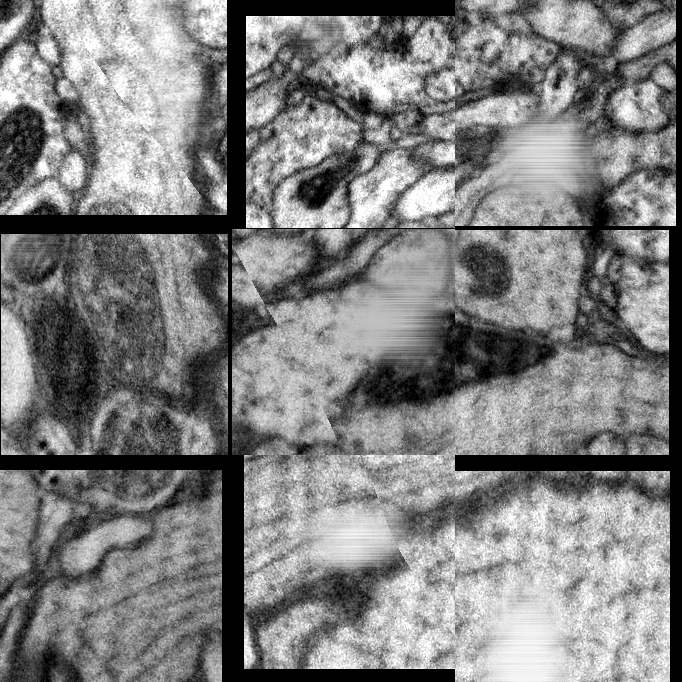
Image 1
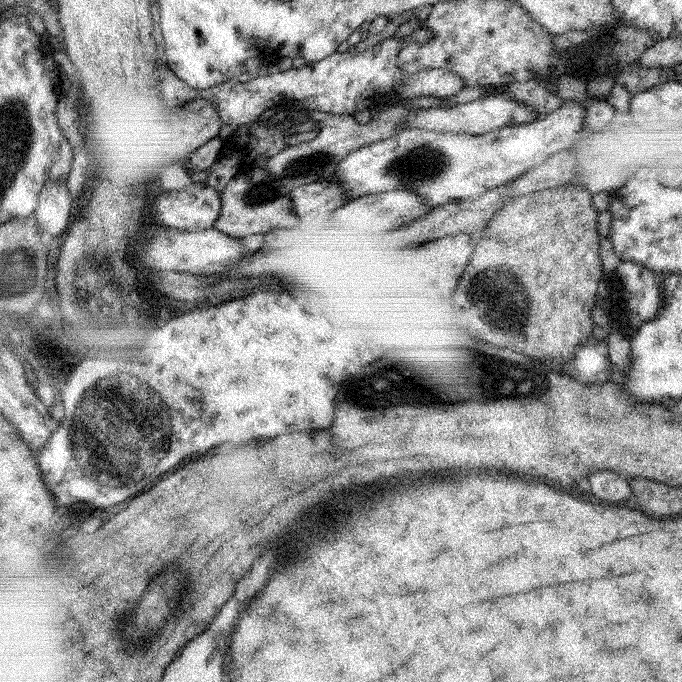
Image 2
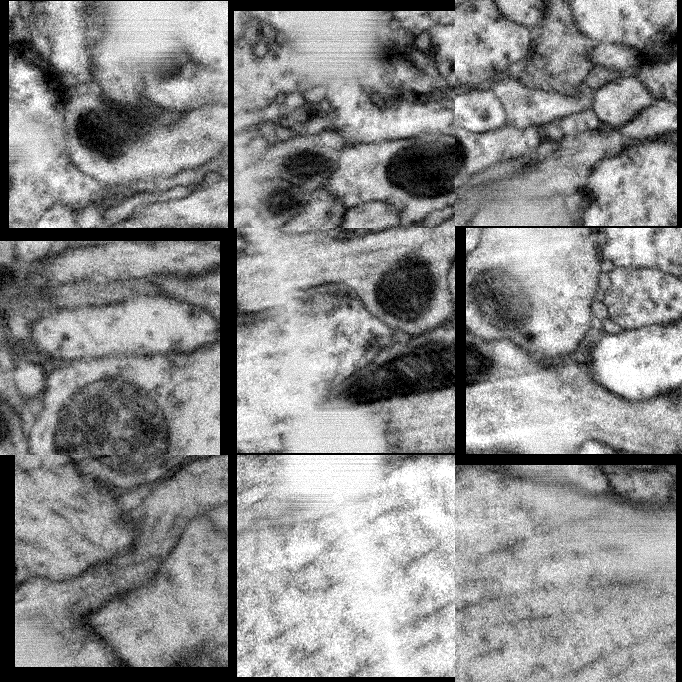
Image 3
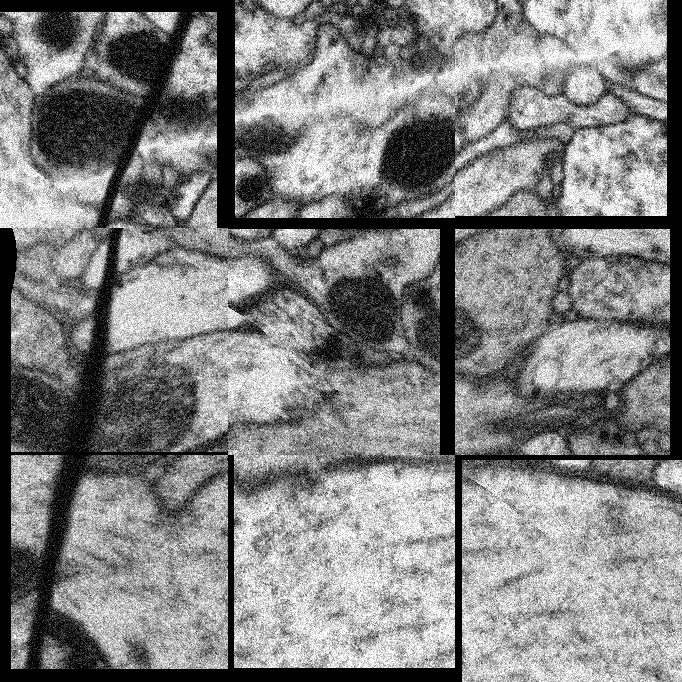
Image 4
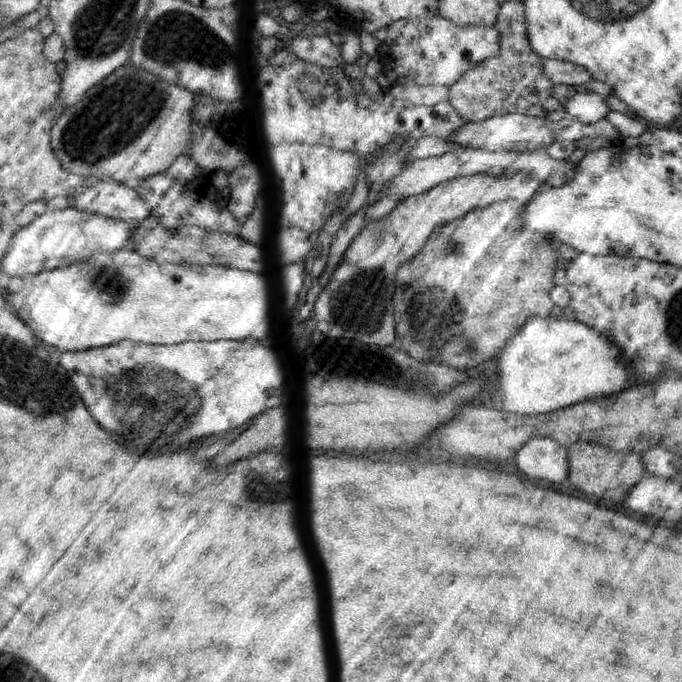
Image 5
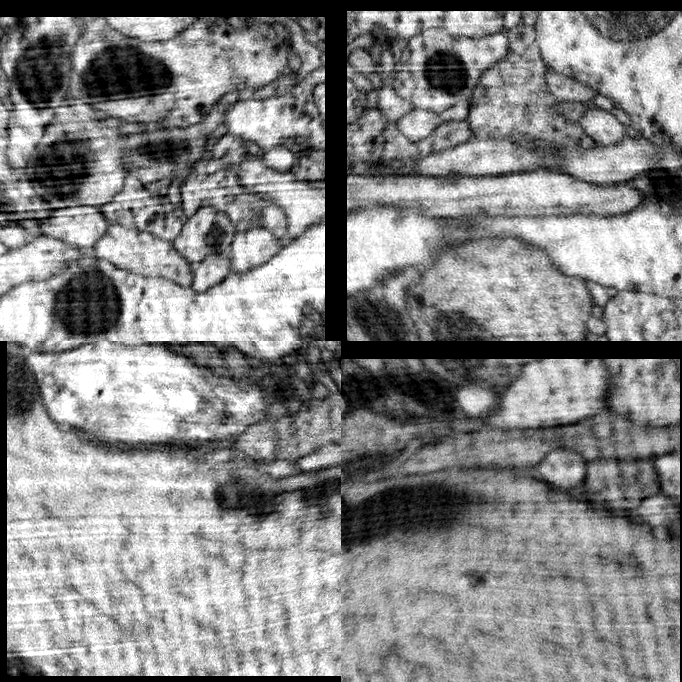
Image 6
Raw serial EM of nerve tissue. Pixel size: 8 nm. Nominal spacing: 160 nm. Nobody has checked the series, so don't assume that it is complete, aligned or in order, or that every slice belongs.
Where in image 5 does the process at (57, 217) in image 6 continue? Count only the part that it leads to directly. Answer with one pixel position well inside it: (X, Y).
(107, 199)

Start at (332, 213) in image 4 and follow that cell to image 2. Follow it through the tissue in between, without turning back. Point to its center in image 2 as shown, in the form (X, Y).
(374, 214)

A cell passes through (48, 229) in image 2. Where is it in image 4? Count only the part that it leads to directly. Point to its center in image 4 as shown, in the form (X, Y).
(72, 260)

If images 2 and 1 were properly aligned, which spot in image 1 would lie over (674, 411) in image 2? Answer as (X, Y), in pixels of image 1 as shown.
(651, 370)

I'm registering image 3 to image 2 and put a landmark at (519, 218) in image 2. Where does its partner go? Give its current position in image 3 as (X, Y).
(507, 213)

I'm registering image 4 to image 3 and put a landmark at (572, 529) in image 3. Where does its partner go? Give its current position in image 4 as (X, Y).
(568, 513)

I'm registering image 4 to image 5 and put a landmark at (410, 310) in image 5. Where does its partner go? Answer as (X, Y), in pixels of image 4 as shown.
(410, 328)

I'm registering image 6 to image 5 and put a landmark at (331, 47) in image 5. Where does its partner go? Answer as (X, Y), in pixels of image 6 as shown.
(370, 61)

